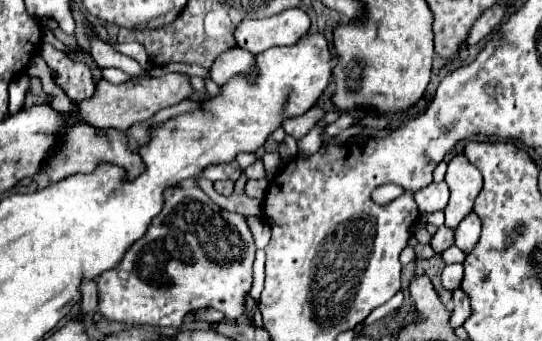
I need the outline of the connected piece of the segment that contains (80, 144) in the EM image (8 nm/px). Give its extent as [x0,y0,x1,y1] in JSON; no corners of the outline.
[42,121,144,183]

